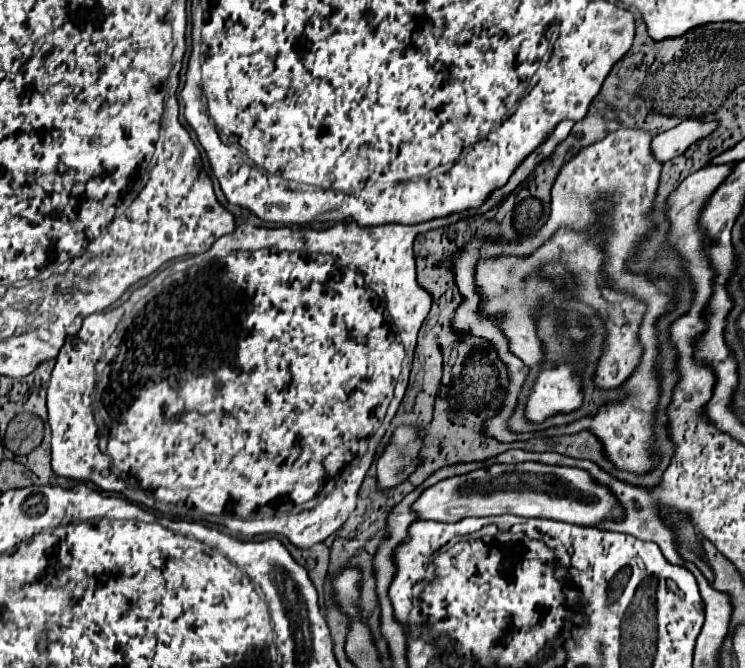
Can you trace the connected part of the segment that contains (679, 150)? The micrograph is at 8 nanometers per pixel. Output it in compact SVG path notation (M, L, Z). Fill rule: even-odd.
M682 121L678 127L658 133L652 141L652 151L654 157L662 163L682 155L692 143L704 139L708 133L712 133L718 127L716 121Z

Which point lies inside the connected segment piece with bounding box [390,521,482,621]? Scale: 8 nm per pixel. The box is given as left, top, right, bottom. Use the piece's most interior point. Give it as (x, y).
(412, 558)

